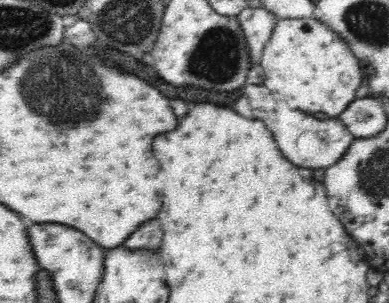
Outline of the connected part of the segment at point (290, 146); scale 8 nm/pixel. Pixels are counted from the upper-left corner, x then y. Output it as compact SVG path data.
M249 84L247 94L249 94L251 104L253 104L253 114L259 116L261 120L267 120L267 124L271 124L271 130L275 132L275 136L279 136L279 144L283 144L283 154L289 160L295 160L295 164L299 164L299 166L327 168L339 160L353 142L353 133L338 117L331 117L331 120L321 120L321 118L307 114L307 112L289 110L289 108L285 108L283 102L277 102L269 94L269 88L265 88L265 86Z

